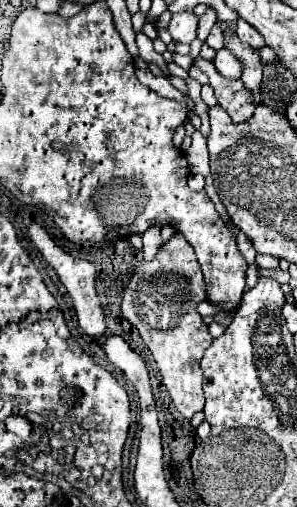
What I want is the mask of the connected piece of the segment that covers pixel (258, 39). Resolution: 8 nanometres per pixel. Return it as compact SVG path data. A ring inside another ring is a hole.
M239 18L239 24L237 24L237 36L241 42L249 44L253 50L261 50L265 44L263 44L263 36L253 30L247 22L243 22L243 18Z

